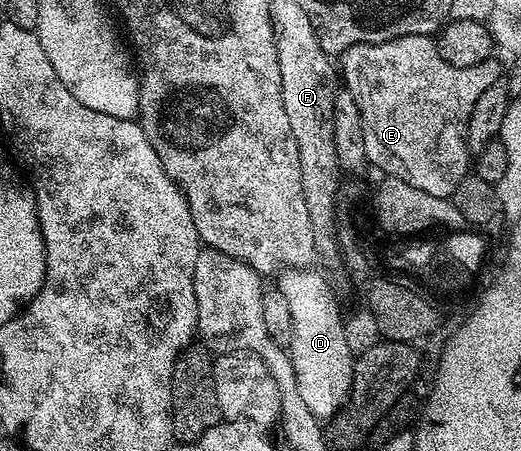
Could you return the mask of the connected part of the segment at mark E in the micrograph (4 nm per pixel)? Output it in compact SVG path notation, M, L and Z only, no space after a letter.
M427 34L403 36L390 42L355 44L351 48L347 48L345 53L340 55L339 70L343 75L344 89L348 90L350 96L355 100L355 104L359 108L359 116L363 120L363 136L365 137L368 161L372 165L374 162L385 173L385 176L388 176L390 179L406 182L411 188L419 188L419 192L427 192L427 196L449 198L455 192L459 180L465 178L471 166L471 151L469 149L469 142L465 138L467 136L467 124L471 116L471 108L475 108L475 100L479 100L479 95L487 92L487 88L491 88L491 84L502 81L503 66L500 66L497 61L496 57L491 57L483 60L483 64L475 64L475 68L455 68L451 64L447 64L447 60L443 60L443 56L439 56L436 41Z

